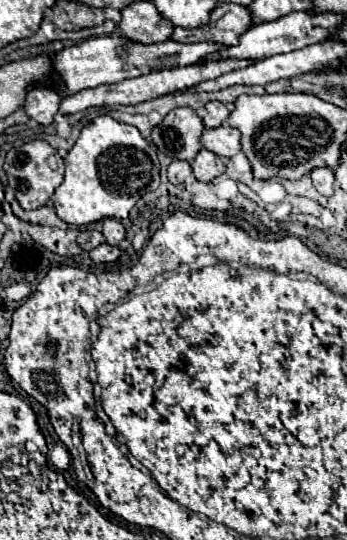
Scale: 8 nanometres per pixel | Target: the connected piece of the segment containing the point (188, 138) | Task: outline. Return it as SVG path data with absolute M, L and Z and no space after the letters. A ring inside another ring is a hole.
M176 107L158 127L154 127L152 141L170 159L190 161L202 149L202 131L204 123L192 107Z

